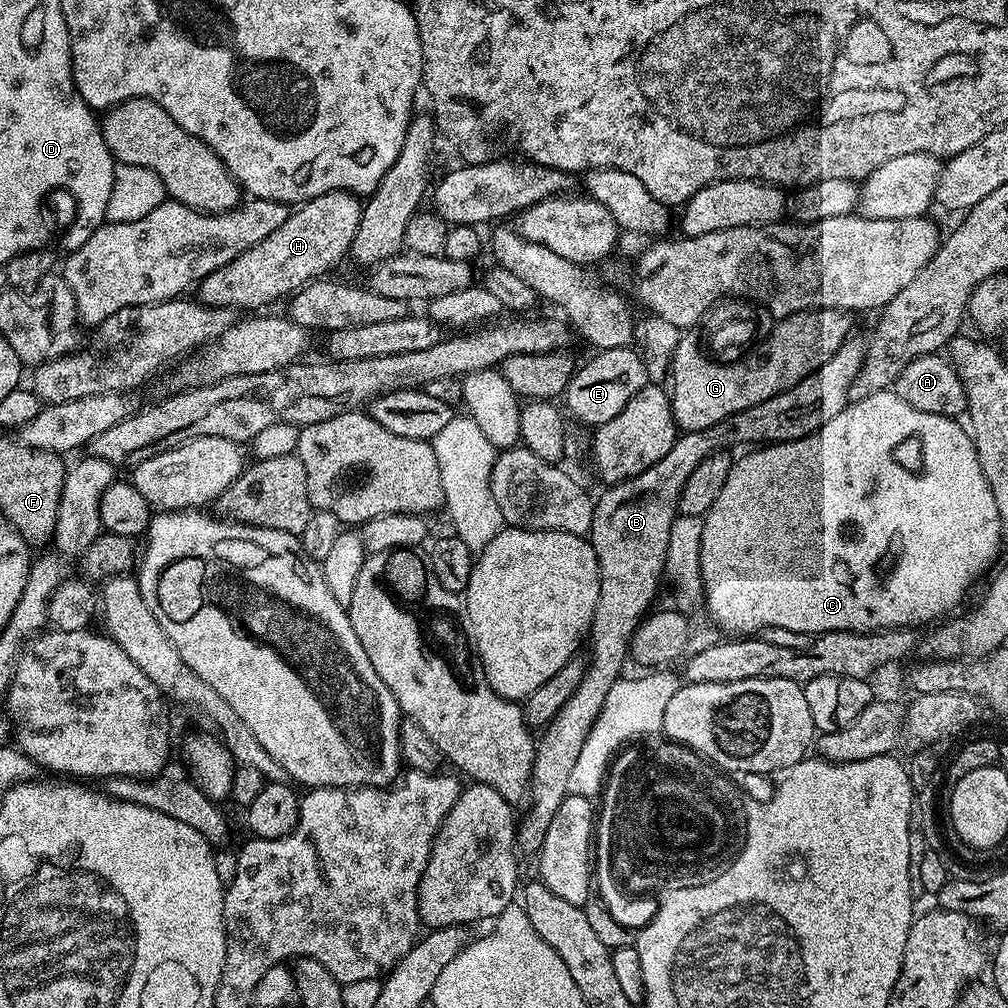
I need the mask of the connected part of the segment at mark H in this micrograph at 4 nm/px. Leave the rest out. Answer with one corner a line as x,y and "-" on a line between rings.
327,192
313,200
299,205
295,210
289,211
286,222
274,230
274,234
262,238
258,246
238,254
234,262
214,270
205,280
198,285
198,299
208,308
254,308
250,310
262,310
266,304
272,304
275,300
283,301
291,297
311,280
318,280
329,275
328,272
343,256
347,257
352,250
354,234
358,234
358,222
362,218
361,197
352,195
351,192

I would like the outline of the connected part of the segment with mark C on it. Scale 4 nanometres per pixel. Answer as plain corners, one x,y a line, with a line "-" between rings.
889,390
879,392
878,394
870,394
861,400
853,400
847,404
838,414
834,414
834,418
830,418
830,422
826,422
826,426
819,428
814,434
810,434
801,440
791,440
790,442
782,442
781,444
770,444
767,446
757,447
749,456
744,456
741,460
737,459
732,465
730,474
726,478
726,486
722,486
722,490
718,494
718,498
714,498
714,506
710,506
708,515
704,517
704,529
702,530
702,548
700,550
700,578
704,583
704,599
703,607
708,607
708,612
712,615
712,620
721,628
724,634
760,634
763,628
781,628
784,632
812,632
811,634
823,634
826,632
878,632
886,628
907,628
909,626
921,626
927,620
939,621
943,612
948,612
964,595
968,592
968,587
987,570
991,569
997,563
996,555
1000,552
1000,531
1002,525
1000,523
1000,515
998,514
998,502
994,502
994,494
990,490
990,486
986,482
986,478
982,474
982,466
978,462
978,454
976,453
975,443
967,435
956,437
952,436
948,440
948,444
936,444
932,449
927,449
926,455
922,460
922,470
919,472
911,472
902,466
898,466
898,462
894,458
894,450
900,442
911,436
917,436
922,442
928,442
932,436
932,431
942,424
941,417
934,414
926,414
922,410
914,410
914,406
910,406
906,402
902,402
902,398
896,395
895,391

